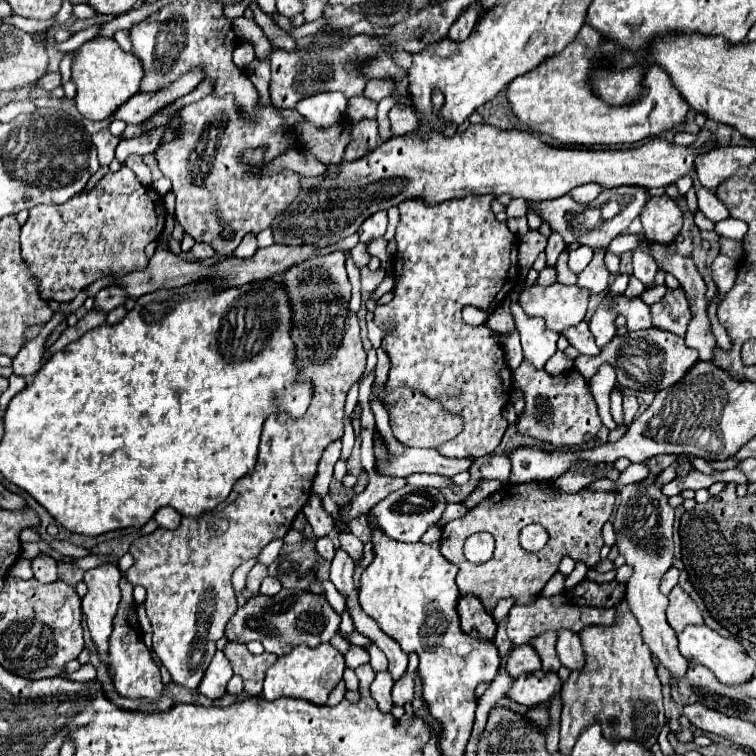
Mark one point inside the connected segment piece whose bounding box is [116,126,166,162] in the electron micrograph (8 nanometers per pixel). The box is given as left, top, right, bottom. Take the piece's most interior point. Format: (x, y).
(149, 142)

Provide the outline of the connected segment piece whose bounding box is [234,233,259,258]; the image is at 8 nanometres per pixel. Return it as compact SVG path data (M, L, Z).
M248 233L244 236L238 248L236 248L234 256L239 258L239 255L253 255L253 251L256 251L258 248L256 235Z

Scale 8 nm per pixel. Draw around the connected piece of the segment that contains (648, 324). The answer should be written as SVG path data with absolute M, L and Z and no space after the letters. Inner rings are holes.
M612 298L612 308L626 316L628 320L628 330L648 330L652 328L652 316L650 316L650 308L640 300L640 298Z

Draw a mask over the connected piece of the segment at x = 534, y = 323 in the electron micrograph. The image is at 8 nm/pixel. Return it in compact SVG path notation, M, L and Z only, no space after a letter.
M516 290L510 294L510 312L520 334L524 358L528 358L536 368L544 368L546 360L556 352L558 334L546 328L544 318L532 318L524 314L520 304L516 302Z

